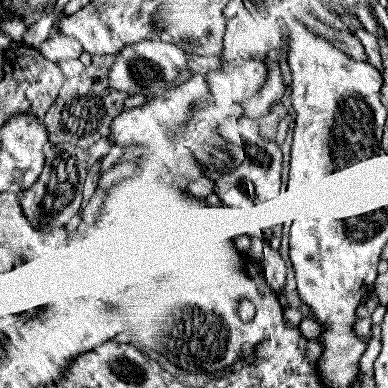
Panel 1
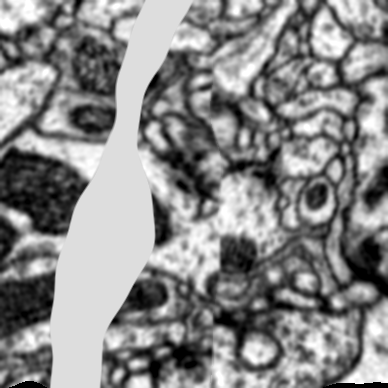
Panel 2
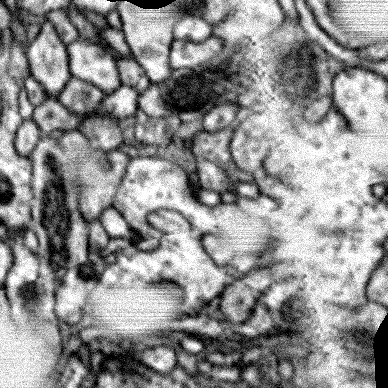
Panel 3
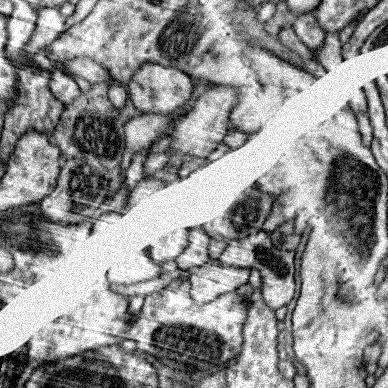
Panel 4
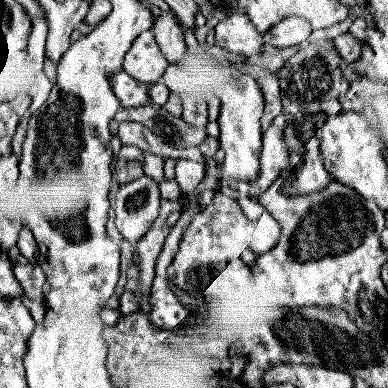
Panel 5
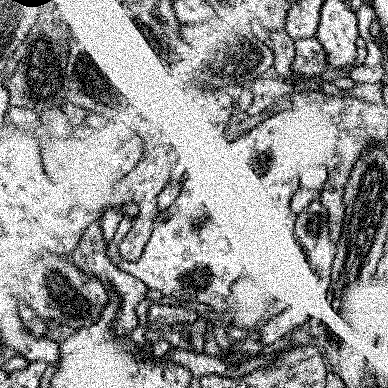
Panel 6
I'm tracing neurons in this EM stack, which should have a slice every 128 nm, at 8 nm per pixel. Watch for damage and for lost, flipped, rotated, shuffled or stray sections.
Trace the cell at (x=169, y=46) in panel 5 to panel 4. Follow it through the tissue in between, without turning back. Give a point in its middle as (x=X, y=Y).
(x=198, y=135)

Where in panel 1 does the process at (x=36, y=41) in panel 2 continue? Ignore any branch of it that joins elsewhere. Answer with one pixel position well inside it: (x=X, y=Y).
(x=71, y=68)

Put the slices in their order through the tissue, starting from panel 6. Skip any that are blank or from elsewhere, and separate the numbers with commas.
6, 3, 2, 5, 4, 1

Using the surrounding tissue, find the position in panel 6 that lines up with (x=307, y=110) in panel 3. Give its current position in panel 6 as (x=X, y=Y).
(x=37, y=132)

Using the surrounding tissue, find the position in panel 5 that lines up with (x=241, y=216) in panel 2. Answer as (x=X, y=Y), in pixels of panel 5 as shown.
(x=212, y=238)

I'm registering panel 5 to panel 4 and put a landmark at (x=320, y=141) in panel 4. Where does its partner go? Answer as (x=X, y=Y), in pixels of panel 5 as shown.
(x=85, y=88)

